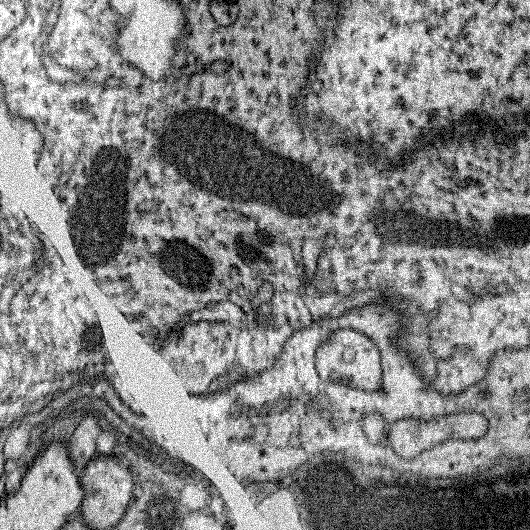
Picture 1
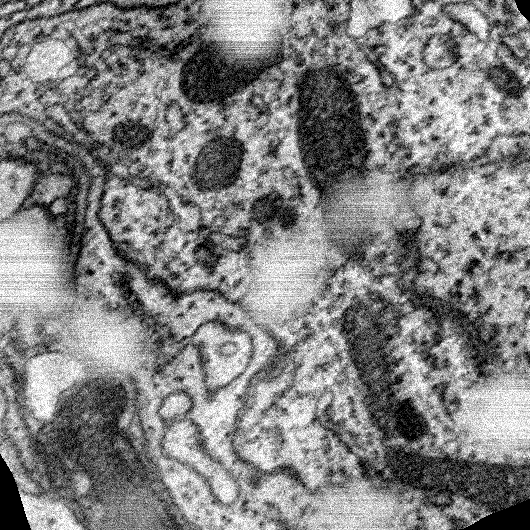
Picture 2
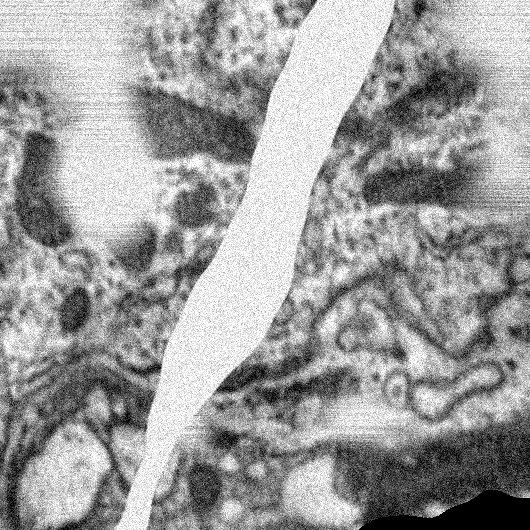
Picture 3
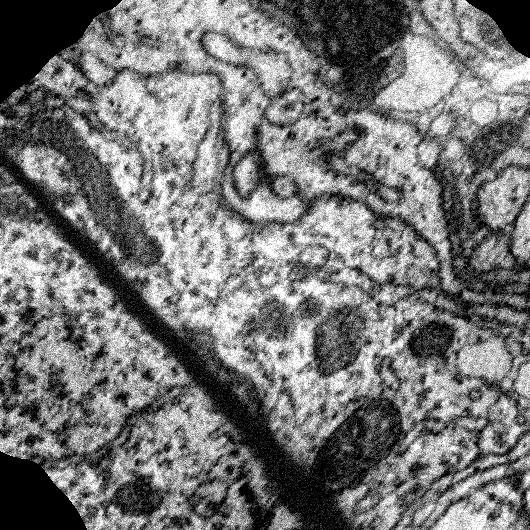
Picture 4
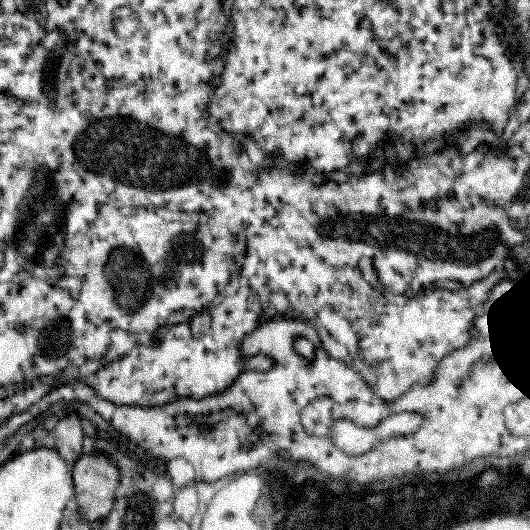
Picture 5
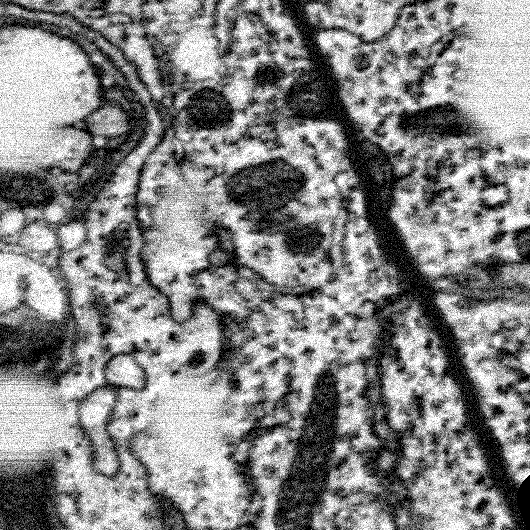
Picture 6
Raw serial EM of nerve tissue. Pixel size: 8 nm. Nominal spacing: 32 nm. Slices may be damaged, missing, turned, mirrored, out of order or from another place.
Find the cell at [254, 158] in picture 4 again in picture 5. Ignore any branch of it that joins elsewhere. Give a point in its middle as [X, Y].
[304, 347]

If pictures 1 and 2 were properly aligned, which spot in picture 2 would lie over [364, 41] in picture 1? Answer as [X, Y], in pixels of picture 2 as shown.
[507, 203]

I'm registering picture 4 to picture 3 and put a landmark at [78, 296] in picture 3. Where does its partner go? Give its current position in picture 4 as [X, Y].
[416, 346]

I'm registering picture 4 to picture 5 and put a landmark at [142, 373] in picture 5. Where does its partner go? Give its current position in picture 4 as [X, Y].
[391, 254]

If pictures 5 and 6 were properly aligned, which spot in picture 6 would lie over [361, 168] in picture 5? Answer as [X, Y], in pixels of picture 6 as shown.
[385, 414]

